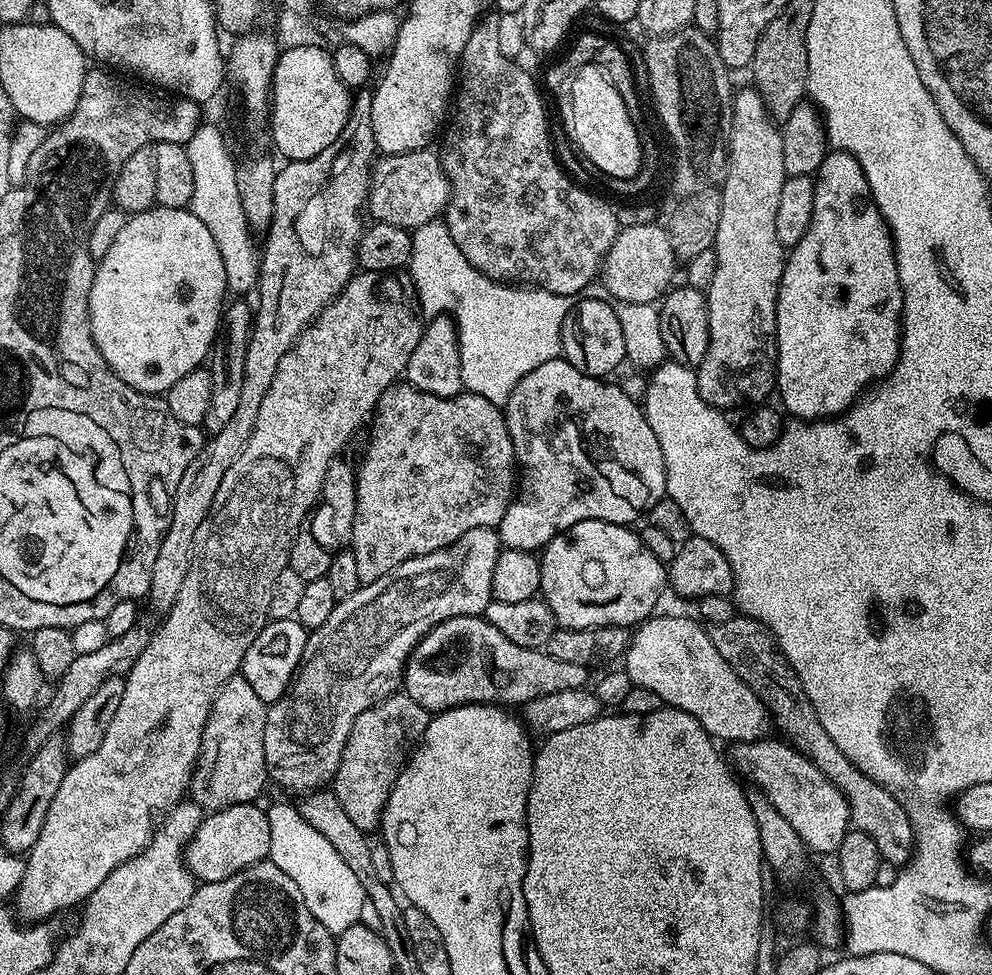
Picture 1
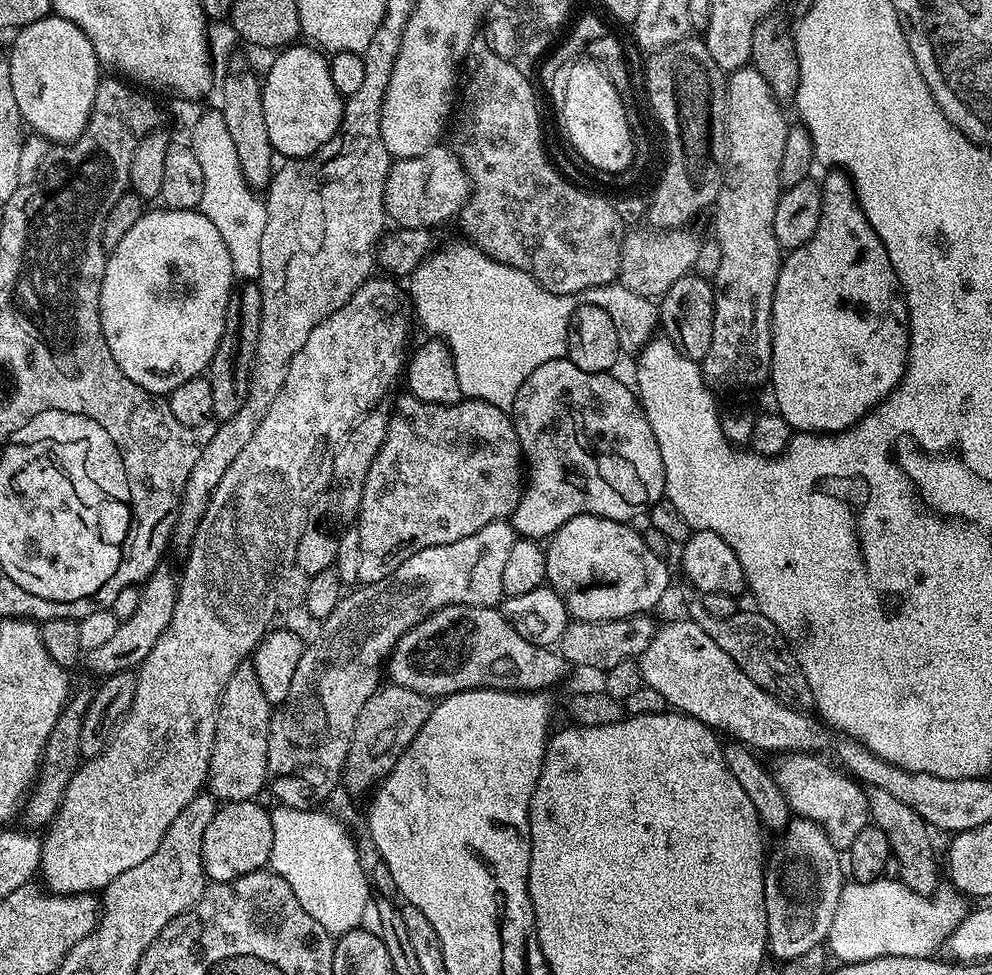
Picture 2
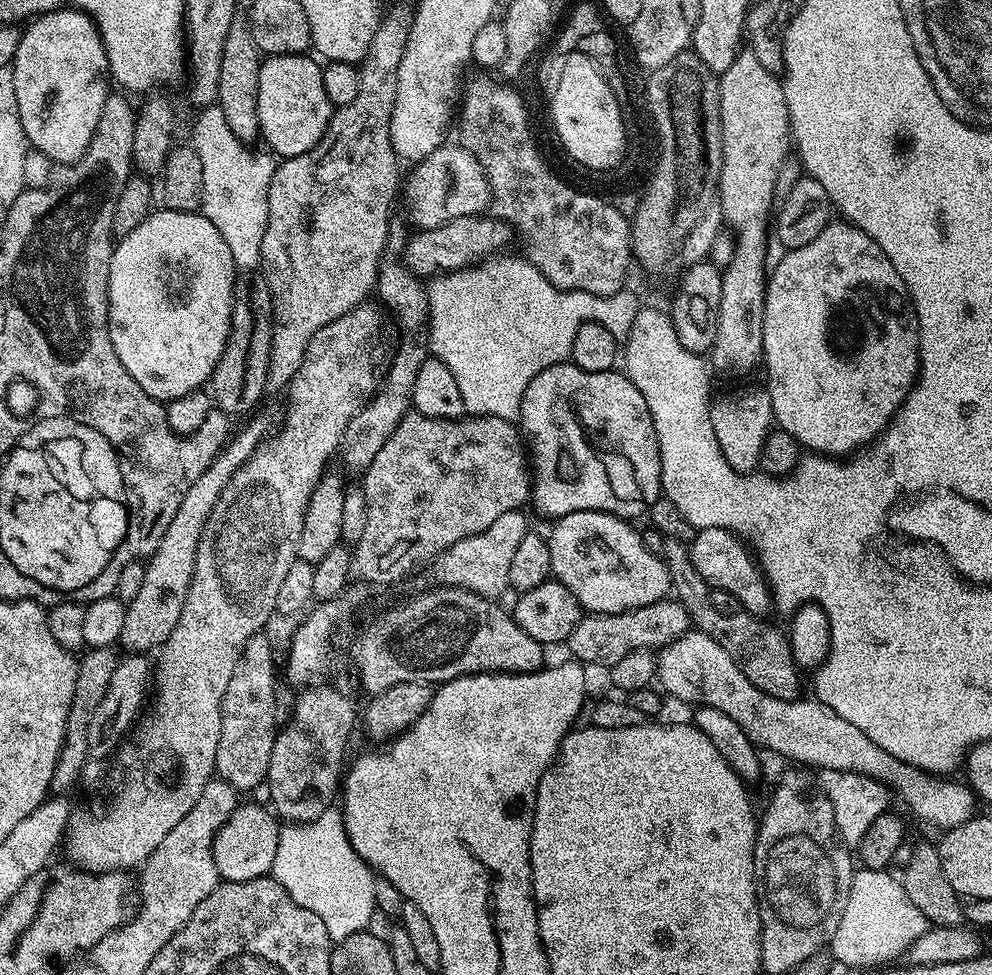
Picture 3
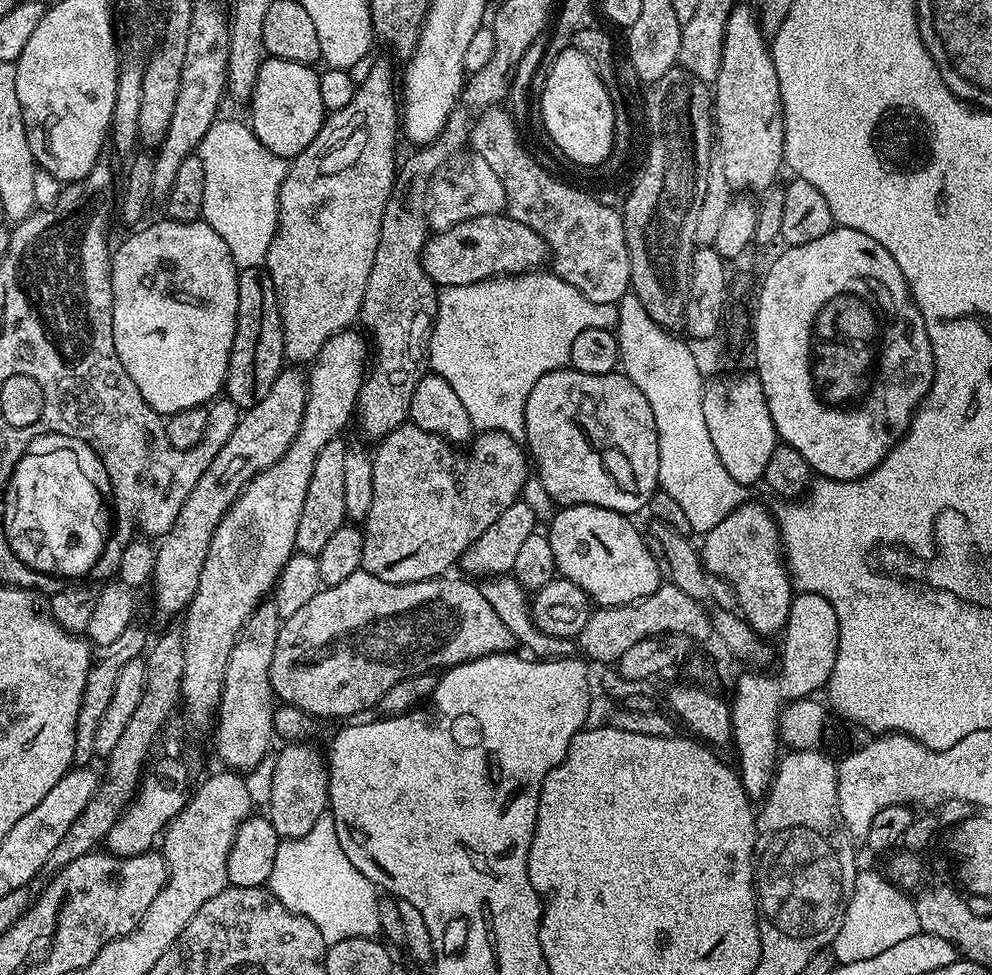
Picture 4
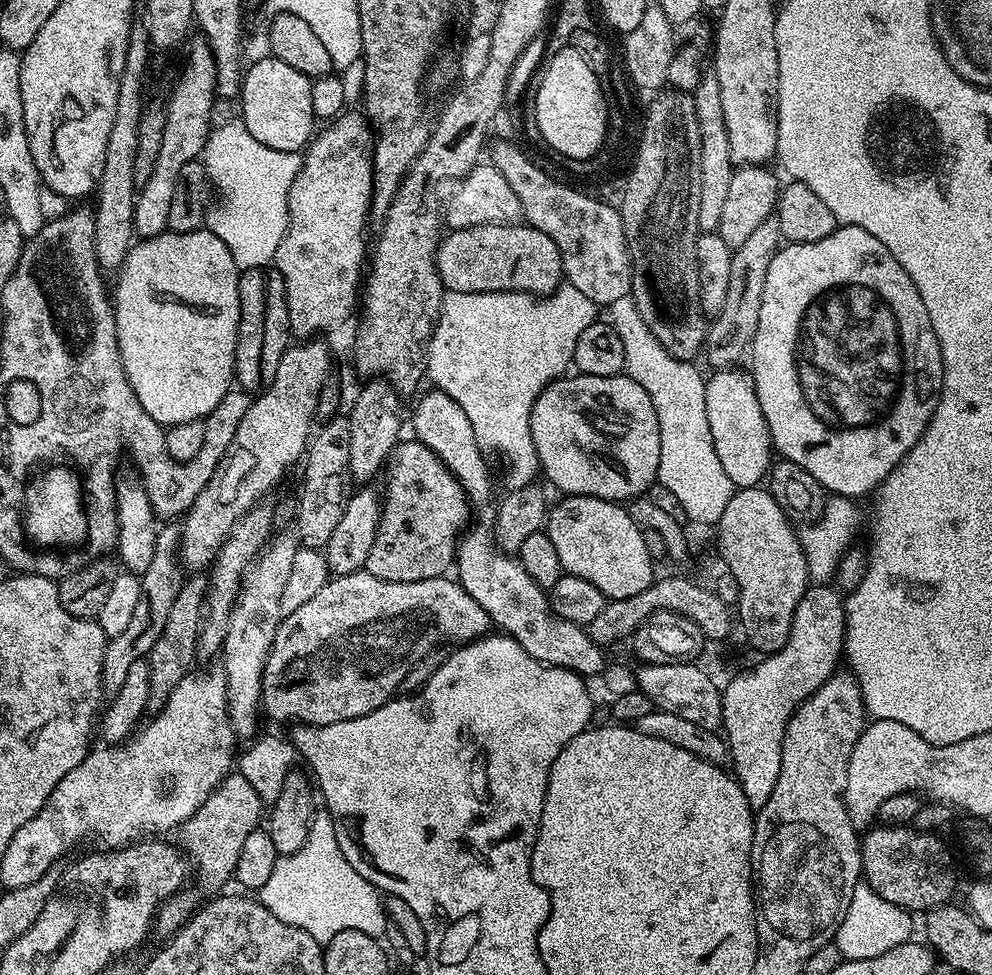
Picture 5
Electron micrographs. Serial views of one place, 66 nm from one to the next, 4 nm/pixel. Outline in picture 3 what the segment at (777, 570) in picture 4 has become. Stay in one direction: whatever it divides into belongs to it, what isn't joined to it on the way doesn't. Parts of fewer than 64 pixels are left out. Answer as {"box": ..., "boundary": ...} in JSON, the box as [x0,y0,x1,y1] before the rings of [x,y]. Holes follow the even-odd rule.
{"box":[690,528,774,618],"boundary":[[[702,528],[690,542],[690,551],[694,570],[698,570],[698,574],[708,583],[709,588],[721,588],[734,594],[741,609],[749,612],[751,616],[764,618],[769,615],[768,611],[770,613],[773,611],[774,605],[768,582],[760,571],[749,545],[740,537],[735,536],[730,530]]]}

